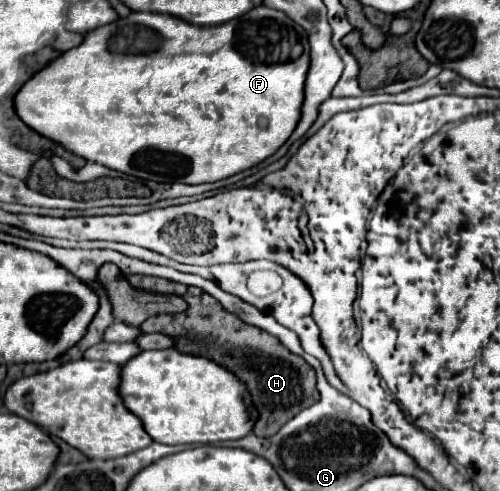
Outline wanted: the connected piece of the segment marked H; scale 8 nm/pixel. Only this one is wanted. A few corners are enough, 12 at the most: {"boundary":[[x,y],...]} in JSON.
{"boundary":[[129,275],[175,293],[187,315],[149,317],[181,353],[247,385],[255,435],[275,435],[319,401],[315,369],[197,287]]}

